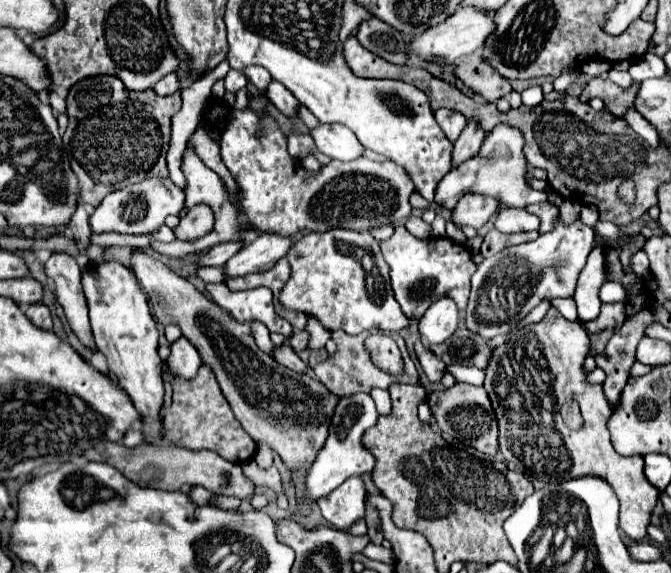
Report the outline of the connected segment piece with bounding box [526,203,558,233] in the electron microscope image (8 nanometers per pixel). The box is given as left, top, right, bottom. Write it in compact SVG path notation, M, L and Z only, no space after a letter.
M546 203L546 205L528 205L526 207L526 211L530 211L530 213L534 213L534 215L538 215L540 217L540 233L548 233L548 229L552 231L554 227L554 223L556 223L556 217L558 217L558 207L556 205L550 205L550 203Z

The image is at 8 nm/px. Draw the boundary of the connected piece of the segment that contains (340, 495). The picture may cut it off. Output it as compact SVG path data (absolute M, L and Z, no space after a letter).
M350 477L338 489L334 489L328 497L318 501L318 507L324 519L340 529L350 529L356 521L364 519L364 497L366 489L360 477Z

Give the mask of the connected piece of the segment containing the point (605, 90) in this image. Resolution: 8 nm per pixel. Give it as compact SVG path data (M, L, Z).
M596 77L588 83L588 89L582 91L580 99L586 103L592 97L600 97L606 105L606 111L610 111L616 117L624 117L630 109L634 109L634 99L636 99L638 89L640 89L640 83L636 81L624 89L624 87L614 85L610 79Z

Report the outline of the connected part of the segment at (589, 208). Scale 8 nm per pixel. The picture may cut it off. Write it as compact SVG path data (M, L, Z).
M583 203L580 215L584 224L593 227L599 218L599 211L595 205Z

